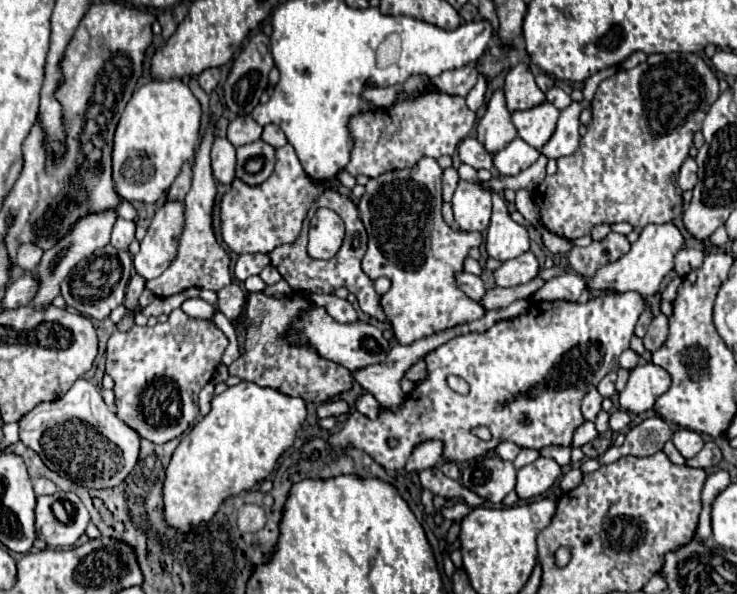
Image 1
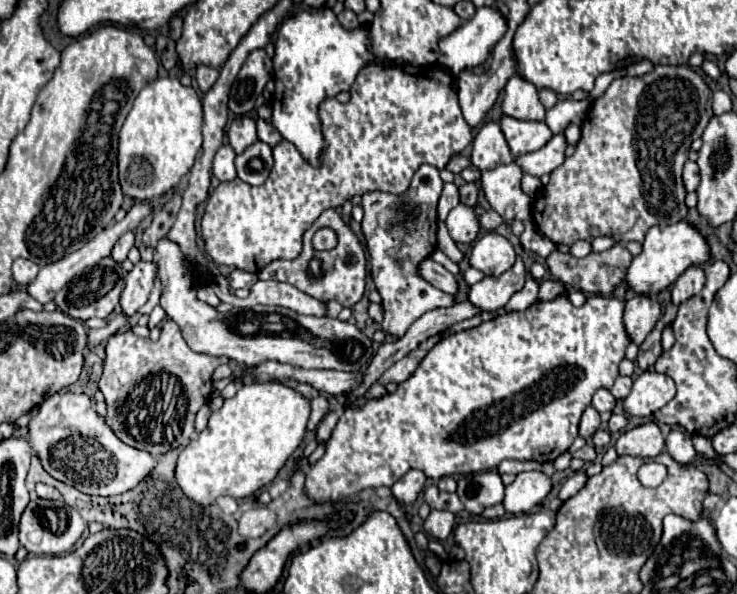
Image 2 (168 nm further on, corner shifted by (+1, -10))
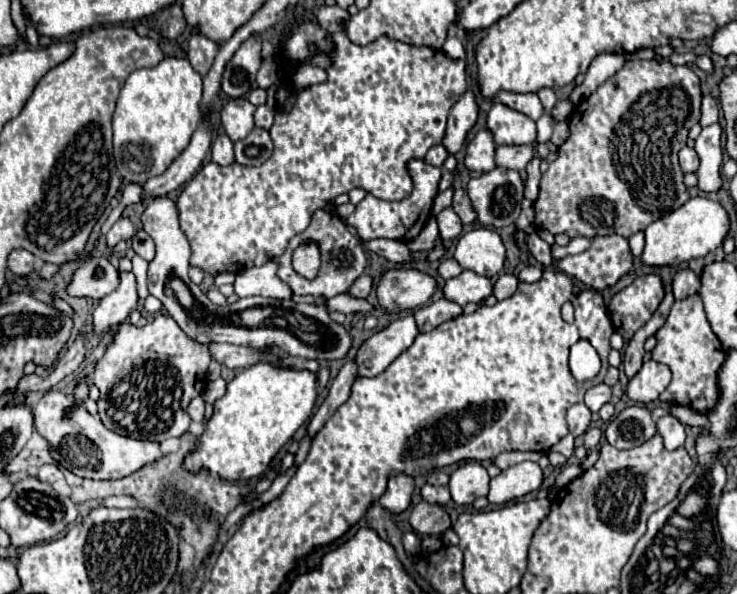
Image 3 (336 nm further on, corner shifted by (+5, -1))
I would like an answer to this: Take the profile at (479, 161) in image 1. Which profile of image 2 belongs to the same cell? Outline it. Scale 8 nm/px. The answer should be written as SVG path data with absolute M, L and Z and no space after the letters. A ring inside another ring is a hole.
M457 154L457 156L453 156L453 158L449 160L447 170L459 174L461 170L465 170L465 168L469 168L469 166L471 166L471 158L469 158L469 156L461 156L461 154Z

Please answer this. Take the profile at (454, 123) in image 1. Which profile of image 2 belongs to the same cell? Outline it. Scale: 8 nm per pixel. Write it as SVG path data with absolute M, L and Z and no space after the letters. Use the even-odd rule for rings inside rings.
M439 64L429 66L367 66L357 76L351 90L351 100L347 104L329 98L321 104L321 126L329 150L325 150L325 166L313 170L291 142L281 140L273 148L274 165L269 178L261 186L249 186L239 178L231 182L221 182L209 196L207 208L201 220L201 234L205 238L205 250L211 260L219 266L235 266L247 272L259 272L263 266L277 258L297 258L301 252L303 232L327 210L341 206L347 198L355 194L365 194L369 190L385 190L393 194L403 194L415 170L421 164L431 164L443 170L447 162L463 152L473 140L473 130L465 122L459 102L455 78Z

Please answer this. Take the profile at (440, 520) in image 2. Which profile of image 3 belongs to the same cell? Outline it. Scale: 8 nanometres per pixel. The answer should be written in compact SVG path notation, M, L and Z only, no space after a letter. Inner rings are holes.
M421 501L419 505L413 507L409 523L415 533L435 535L435 537L439 537L441 533L445 533L451 527L449 515L439 505L431 505L427 501Z

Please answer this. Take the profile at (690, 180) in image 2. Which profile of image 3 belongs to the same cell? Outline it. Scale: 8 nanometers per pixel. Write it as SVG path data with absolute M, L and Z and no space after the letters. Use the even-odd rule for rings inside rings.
M683 147L683 149L679 151L679 163L681 163L683 173L697 171L697 169L699 169L699 157L697 157L695 149L693 149L693 147Z

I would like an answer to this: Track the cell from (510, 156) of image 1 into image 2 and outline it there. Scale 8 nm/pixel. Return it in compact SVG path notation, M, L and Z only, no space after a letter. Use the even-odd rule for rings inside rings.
M517 162L497 166L481 174L483 194L487 196L491 208L505 218L505 224L511 224L513 218L531 218L531 198L521 192L521 178L523 170Z

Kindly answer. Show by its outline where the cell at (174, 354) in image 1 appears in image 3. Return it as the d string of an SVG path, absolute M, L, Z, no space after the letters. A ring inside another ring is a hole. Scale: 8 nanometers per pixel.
M155 313L153 323L147 323L145 327L135 327L129 321L125 321L115 329L111 345L95 365L93 383L101 391L97 407L103 425L113 433L145 441L165 441L169 437L181 437L191 425L187 405L193 397L203 393L209 363L211 355L205 349L205 345L199 345L193 339L189 339L169 315Z

